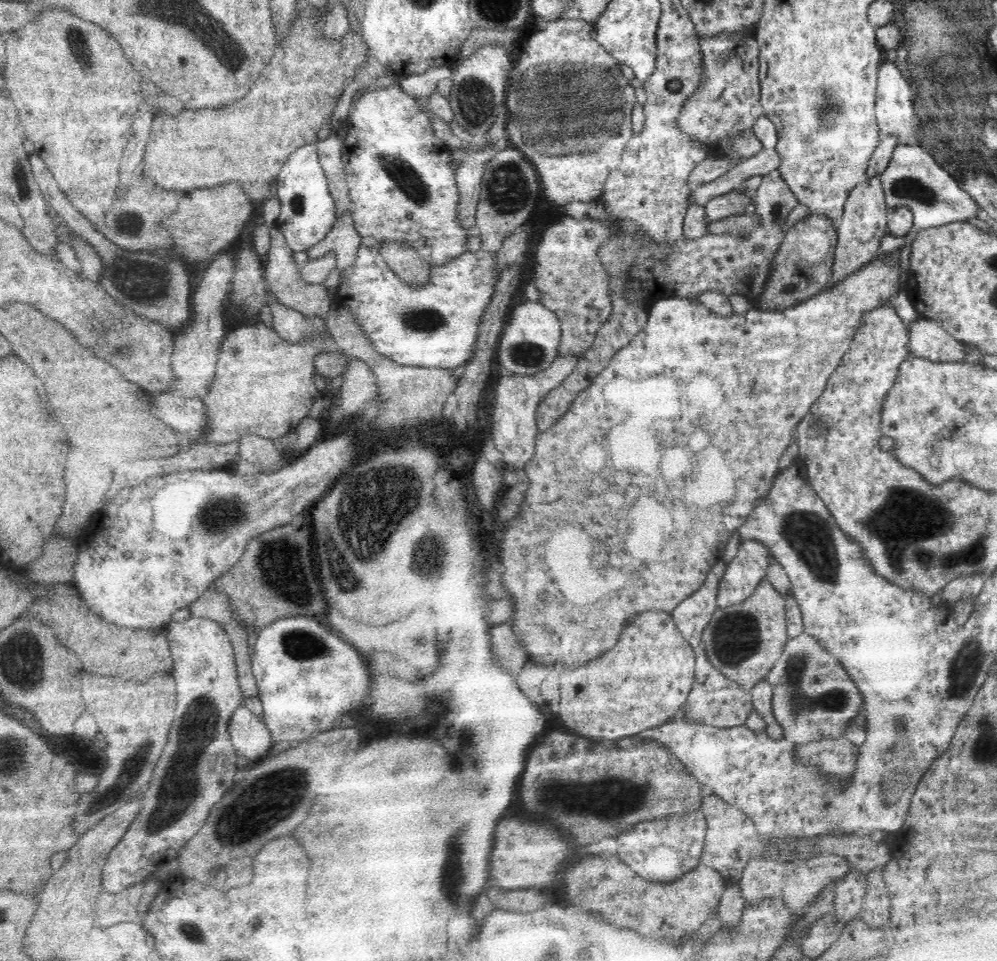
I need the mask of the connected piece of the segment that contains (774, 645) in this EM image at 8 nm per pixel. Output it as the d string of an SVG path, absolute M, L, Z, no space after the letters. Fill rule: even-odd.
M764 579L744 602L727 607L714 612L703 630L700 646L704 646L704 652L716 670L750 693L751 688L767 676L789 641L786 599Z

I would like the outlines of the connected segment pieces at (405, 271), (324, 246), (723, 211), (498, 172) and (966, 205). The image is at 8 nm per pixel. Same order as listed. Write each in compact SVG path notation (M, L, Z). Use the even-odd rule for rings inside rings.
M381 242L381 252L388 266L411 286L428 284L431 266L407 242Z
M349 208L346 214L339 216L332 230L318 244L306 250L309 259L321 257L327 252L334 252L337 258L339 276L344 272L350 272L356 262L356 252L360 248L360 239L352 218L353 210Z
M736 189L721 194L718 198L712 198L705 205L706 223L719 221L732 214L751 212L751 201L750 194L746 194L744 191L740 193Z
M506 148L496 152L490 158L490 162L486 162L475 216L475 226L481 239L481 248L496 254L502 248L504 240L520 225L523 225L528 220L528 216L531 216L538 194L540 194L540 180L538 180L536 168L524 158L524 153L515 148Z
M899 144L894 149L886 170L879 175L888 210L906 207L913 214L913 227L908 232L910 242L920 229L942 226L950 224L950 222L964 222L978 216L978 212L981 210L968 191L960 187L956 177L940 166L921 145Z

